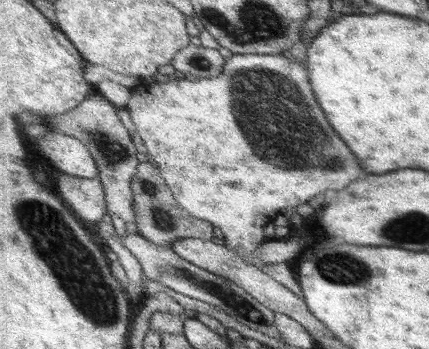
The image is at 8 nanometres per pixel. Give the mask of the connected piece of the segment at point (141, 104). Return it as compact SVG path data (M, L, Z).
M250 53L246 55L234 55L226 60L223 66L223 72L220 77L212 77L209 79L200 79L192 81L188 79L170 80L165 83L145 81L131 89L132 98L126 109L129 111L130 118L137 128L136 133L143 140L143 144L148 148L149 154L154 156L156 165L160 170L161 176L168 186L173 190L174 196L182 208L185 208L192 216L205 220L219 228L224 234L222 241L229 249L235 251L248 264L262 270L265 262L254 253L258 251L260 245L268 241L265 235L265 228L272 223L278 214L283 214L285 209L294 209L300 204L310 202L314 196L326 192L326 190L340 191L346 186L350 186L354 180L360 180L366 170L360 166L360 160L356 158L356 154L348 148L348 144L340 138L340 134L332 128L330 120L326 118L326 112L322 110L314 90L312 90L312 81L310 78L310 69L306 65L306 60L294 62L286 56L267 55L262 53Z

